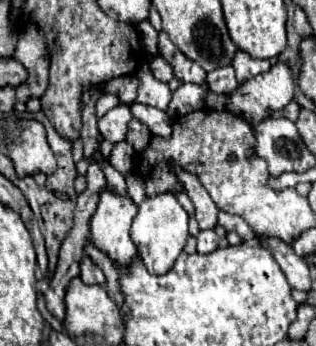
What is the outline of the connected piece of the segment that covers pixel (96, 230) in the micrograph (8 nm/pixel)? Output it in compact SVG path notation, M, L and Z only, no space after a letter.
M105 188L99 194L97 210L89 220L91 242L119 264L127 264L137 254L137 248L129 236L135 214L137 204L129 194L115 194Z

